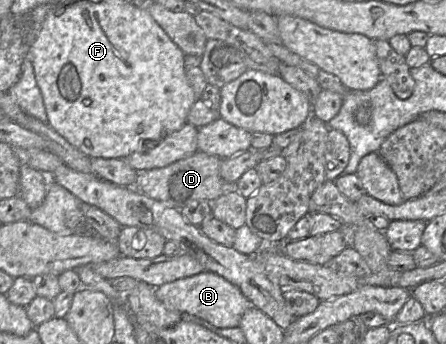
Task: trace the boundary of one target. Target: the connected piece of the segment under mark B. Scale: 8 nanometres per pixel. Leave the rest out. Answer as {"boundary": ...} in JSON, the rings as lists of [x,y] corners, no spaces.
{"boundary":[[[210,271],[163,284],[155,288],[155,295],[167,308],[197,316],[217,328],[239,326],[244,312],[252,306],[237,286]]]}

